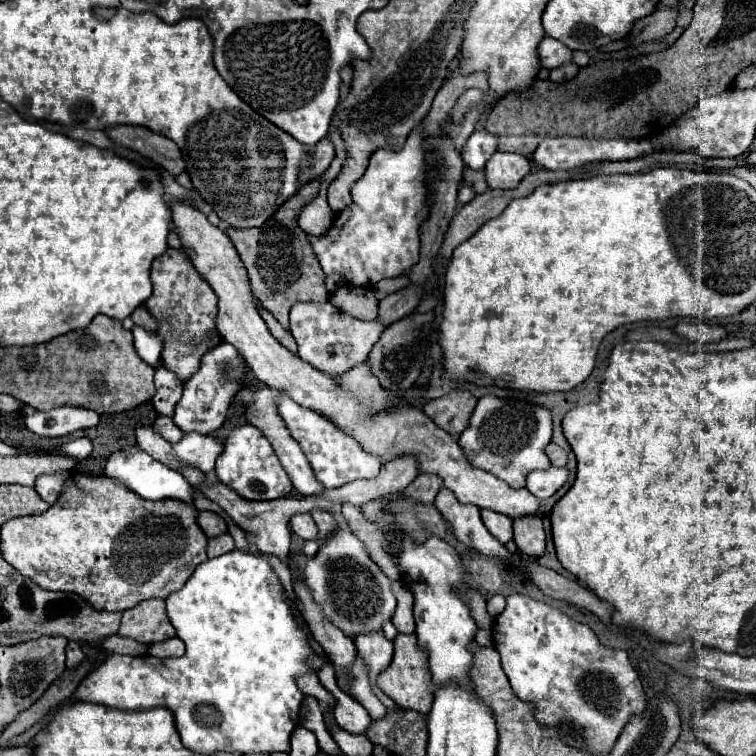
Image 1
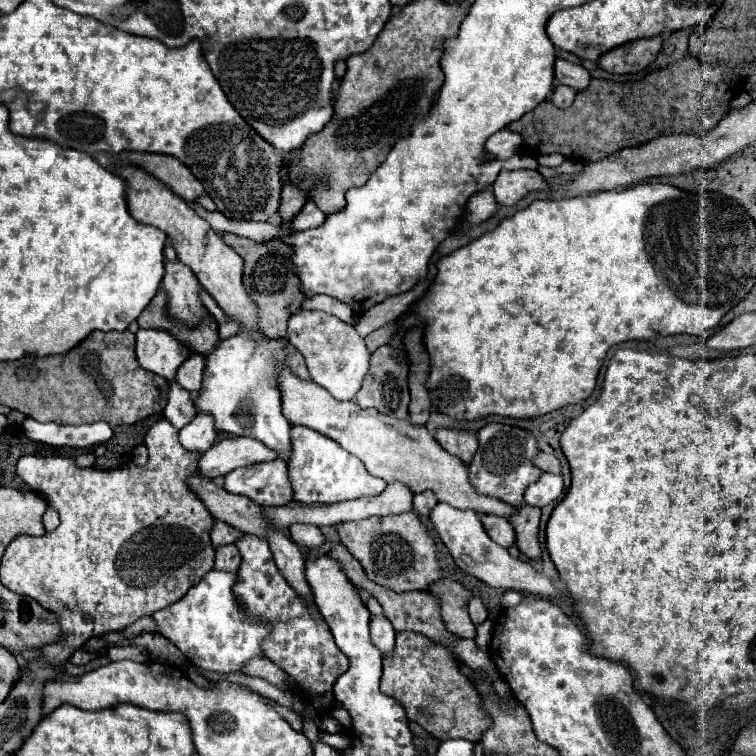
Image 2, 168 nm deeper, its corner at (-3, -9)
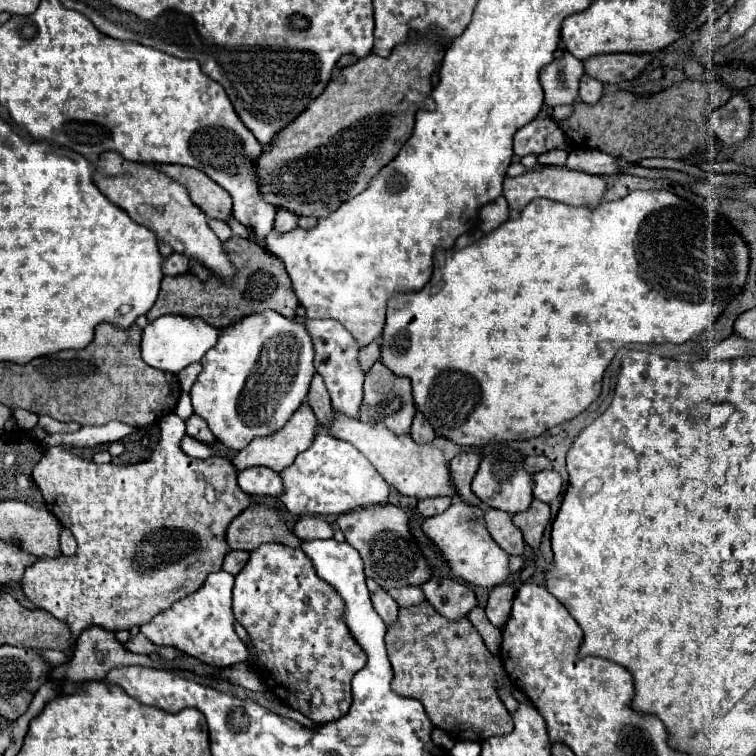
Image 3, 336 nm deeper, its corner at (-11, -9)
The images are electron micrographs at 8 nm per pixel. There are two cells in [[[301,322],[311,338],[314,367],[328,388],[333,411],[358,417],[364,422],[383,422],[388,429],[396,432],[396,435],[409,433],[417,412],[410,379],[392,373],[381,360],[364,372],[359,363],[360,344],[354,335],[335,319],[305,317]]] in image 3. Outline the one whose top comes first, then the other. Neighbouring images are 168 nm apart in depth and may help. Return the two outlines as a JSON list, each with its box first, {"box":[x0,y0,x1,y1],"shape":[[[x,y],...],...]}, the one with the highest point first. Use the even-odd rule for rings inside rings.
[{"box":[301,319,366,417],"shape":[[[301,319],[304,328],[311,338],[314,350],[314,367],[322,376],[328,388],[333,411],[339,411],[346,416],[358,417],[364,395],[366,372],[359,363],[361,346],[350,331],[335,319]]]},{"box":[358,360,417,435],"shape":[[[379,360],[366,372],[363,390],[363,401],[358,418],[364,422],[383,422],[388,429],[396,432],[396,435],[409,433],[417,408],[413,399],[412,384],[408,377],[400,377],[392,373],[384,362]]]}]

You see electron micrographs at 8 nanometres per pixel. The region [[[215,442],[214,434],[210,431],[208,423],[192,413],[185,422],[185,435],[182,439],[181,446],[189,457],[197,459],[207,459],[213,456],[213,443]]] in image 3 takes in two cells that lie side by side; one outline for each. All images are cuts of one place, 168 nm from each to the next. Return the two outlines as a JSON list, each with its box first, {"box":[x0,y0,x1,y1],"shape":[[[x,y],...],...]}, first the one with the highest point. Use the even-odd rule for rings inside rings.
[{"box":[185,413,215,444],"shape":[[[192,413],[186,419],[185,434],[191,435],[194,439],[198,439],[203,443],[213,444],[215,442],[214,434],[210,431],[208,423],[200,415],[196,415],[196,413]]]},{"box":[182,434,213,459],"shape":[[[185,434],[182,442],[182,449],[189,457],[195,457],[197,459],[207,459],[213,456],[213,445],[209,443],[203,443],[198,439],[194,439],[193,436]]]}]

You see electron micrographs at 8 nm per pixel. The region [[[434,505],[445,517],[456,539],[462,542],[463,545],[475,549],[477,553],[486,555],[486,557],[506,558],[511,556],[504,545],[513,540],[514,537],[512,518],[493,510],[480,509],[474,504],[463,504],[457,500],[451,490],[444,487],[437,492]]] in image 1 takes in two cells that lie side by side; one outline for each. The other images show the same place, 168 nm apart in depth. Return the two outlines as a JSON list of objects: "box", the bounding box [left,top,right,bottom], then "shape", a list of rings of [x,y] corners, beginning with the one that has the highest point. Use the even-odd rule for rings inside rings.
[{"box":[434,488,511,558],"shape":[[[440,488],[434,501],[435,507],[445,517],[457,540],[486,557],[506,558],[511,554],[503,544],[485,528],[480,508],[463,504],[451,490]]]},{"box":[480,509,513,545],"shape":[[[480,509],[480,516],[485,528],[499,541],[505,545],[510,540],[513,540],[513,519],[499,514],[489,509]]]}]

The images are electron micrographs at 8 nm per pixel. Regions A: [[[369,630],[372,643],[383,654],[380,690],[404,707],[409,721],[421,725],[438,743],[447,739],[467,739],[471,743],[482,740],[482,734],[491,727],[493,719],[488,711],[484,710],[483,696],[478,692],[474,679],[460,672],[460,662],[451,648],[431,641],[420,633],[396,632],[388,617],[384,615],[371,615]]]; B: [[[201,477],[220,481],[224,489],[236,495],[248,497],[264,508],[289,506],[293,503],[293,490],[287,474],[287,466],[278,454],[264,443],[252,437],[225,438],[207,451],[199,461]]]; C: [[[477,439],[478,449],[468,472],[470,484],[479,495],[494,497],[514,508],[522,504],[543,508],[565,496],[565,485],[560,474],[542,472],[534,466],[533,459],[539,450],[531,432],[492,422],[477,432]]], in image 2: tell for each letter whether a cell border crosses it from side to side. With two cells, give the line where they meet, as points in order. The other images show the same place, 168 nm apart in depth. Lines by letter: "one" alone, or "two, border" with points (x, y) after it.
A: two, border (397, 632), (394, 635), (393, 648), (389, 653), (383, 654)
B: two, border (278, 458), (234, 468), (220, 479)
C: two, border (542, 472), (523, 492), (522, 500), (524, 503)

